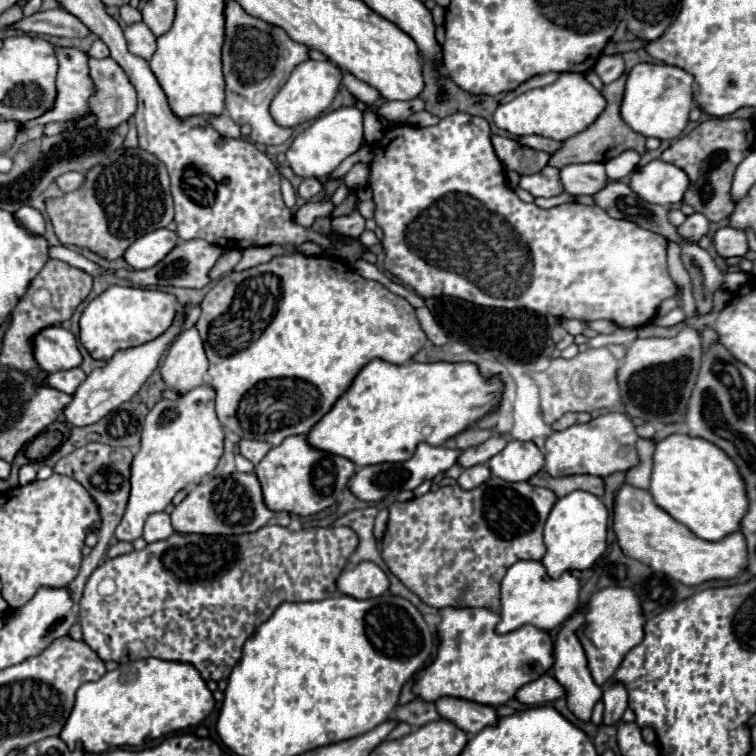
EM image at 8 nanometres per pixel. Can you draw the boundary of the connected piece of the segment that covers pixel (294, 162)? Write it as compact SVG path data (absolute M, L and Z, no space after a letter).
M346 106L316 118L306 130L302 130L288 148L286 160L294 174L302 178L326 178L344 158L354 154L362 142L362 112L354 106Z

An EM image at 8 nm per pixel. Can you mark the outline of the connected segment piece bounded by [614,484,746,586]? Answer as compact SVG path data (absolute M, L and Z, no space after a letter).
M622 484L614 494L614 534L626 556L644 562L656 574L666 574L686 586L696 586L716 578L736 578L744 570L744 562L746 562L746 546L744 546L744 536L740 532L732 532L718 542L706 542L702 538L696 538L684 524L676 522L670 514L664 514L664 510L660 510L652 502L648 490L636 488L632 484Z

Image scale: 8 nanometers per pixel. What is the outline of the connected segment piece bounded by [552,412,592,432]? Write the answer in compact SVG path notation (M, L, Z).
M570 412L570 414L564 414L560 420L556 420L556 422L552 424L552 430L554 430L554 432L556 432L556 430L566 430L566 428L578 424L578 422L588 422L588 420L592 420L590 414L574 414L574 412Z

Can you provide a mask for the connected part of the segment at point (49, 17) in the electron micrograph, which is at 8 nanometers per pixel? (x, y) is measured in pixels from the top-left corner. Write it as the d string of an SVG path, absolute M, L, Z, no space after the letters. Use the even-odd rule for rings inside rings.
M54 8L48 12L36 12L20 22L6 26L6 30L22 30L26 34L50 34L50 36L68 36L68 38L84 38L88 36L88 28L78 20L72 18L62 8Z

